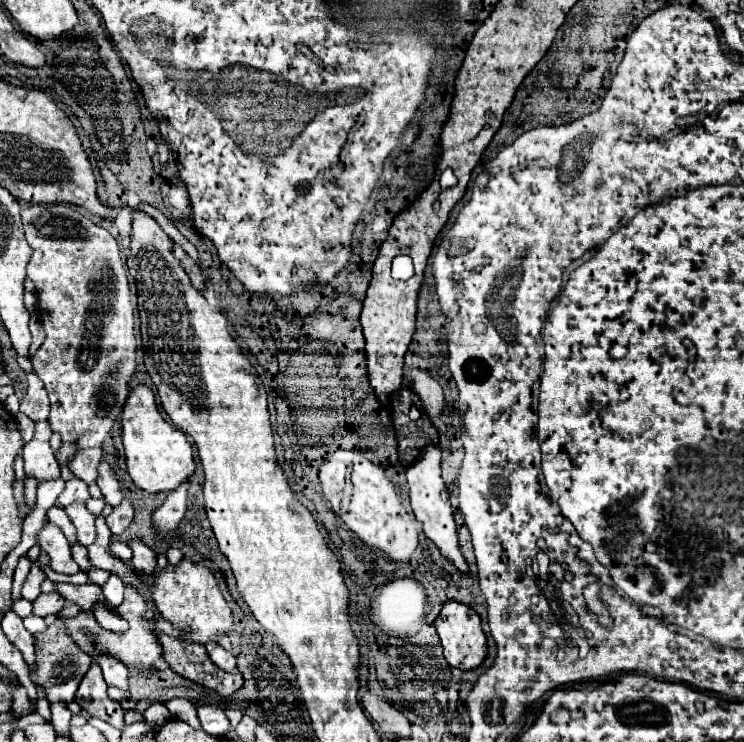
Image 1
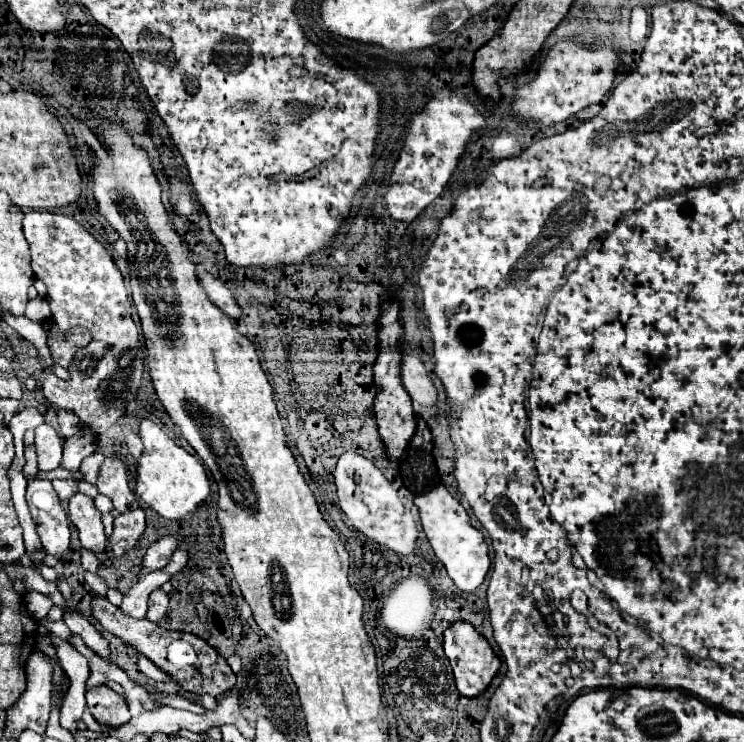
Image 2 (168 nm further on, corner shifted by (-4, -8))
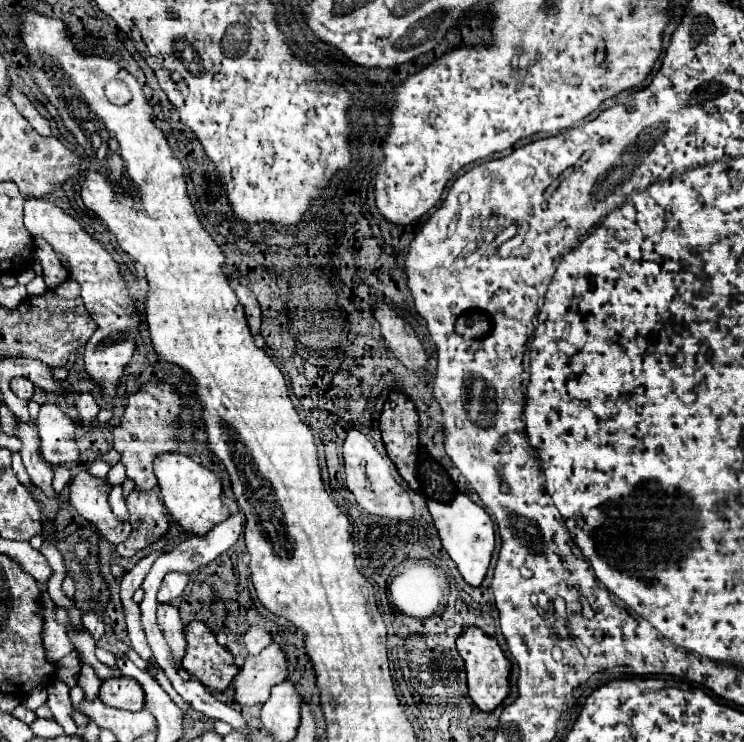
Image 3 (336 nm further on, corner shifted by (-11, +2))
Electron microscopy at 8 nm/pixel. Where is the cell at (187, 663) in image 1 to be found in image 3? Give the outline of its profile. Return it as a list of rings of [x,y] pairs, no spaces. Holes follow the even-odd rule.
[[[190,622],[184,628],[184,636],[188,648],[182,660],[182,668],[196,676],[210,692],[226,690],[240,672],[234,656],[216,642],[216,636],[202,622]]]

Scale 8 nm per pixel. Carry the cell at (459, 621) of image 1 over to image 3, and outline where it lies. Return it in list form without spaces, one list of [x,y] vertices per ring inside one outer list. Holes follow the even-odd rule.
[[[470,626],[466,628],[458,640],[456,640],[456,646],[458,646],[458,652],[460,656],[464,658],[464,664],[466,664],[466,674],[468,674],[468,694],[470,698],[474,700],[474,704],[480,708],[480,710],[494,710],[510,692],[508,688],[508,674],[510,674],[510,662],[508,658],[504,656],[502,648],[498,646],[498,642],[484,634],[480,628],[476,626]]]

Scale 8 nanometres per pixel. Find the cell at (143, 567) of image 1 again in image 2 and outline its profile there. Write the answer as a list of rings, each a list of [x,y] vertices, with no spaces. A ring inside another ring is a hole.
[[[155,590],[149,596],[149,612],[147,612],[147,620],[151,622],[159,622],[165,614],[167,614],[167,604],[169,604],[169,596],[163,590]]]

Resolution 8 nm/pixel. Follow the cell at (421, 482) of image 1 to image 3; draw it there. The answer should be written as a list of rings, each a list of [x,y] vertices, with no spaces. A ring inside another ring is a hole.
[[[458,492],[452,502],[428,500],[428,510],[434,518],[434,526],[438,528],[442,546],[448,552],[448,556],[456,562],[456,568],[460,570],[462,578],[470,586],[480,586],[480,582],[484,580],[486,570],[490,566],[490,560],[492,560],[492,554],[494,554],[494,544],[496,544],[494,524],[490,520],[488,512],[482,506],[474,504],[462,492]]]

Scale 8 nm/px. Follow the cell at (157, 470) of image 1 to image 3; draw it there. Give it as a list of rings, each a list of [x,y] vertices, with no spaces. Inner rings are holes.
[[[164,452],[154,460],[154,472],[158,478],[160,496],[166,510],[170,512],[172,520],[178,522],[186,532],[202,536],[212,526],[228,518],[228,510],[220,502],[220,494],[222,494],[220,480],[216,478],[214,472],[210,472],[206,466],[202,466],[194,458],[182,452]]]

